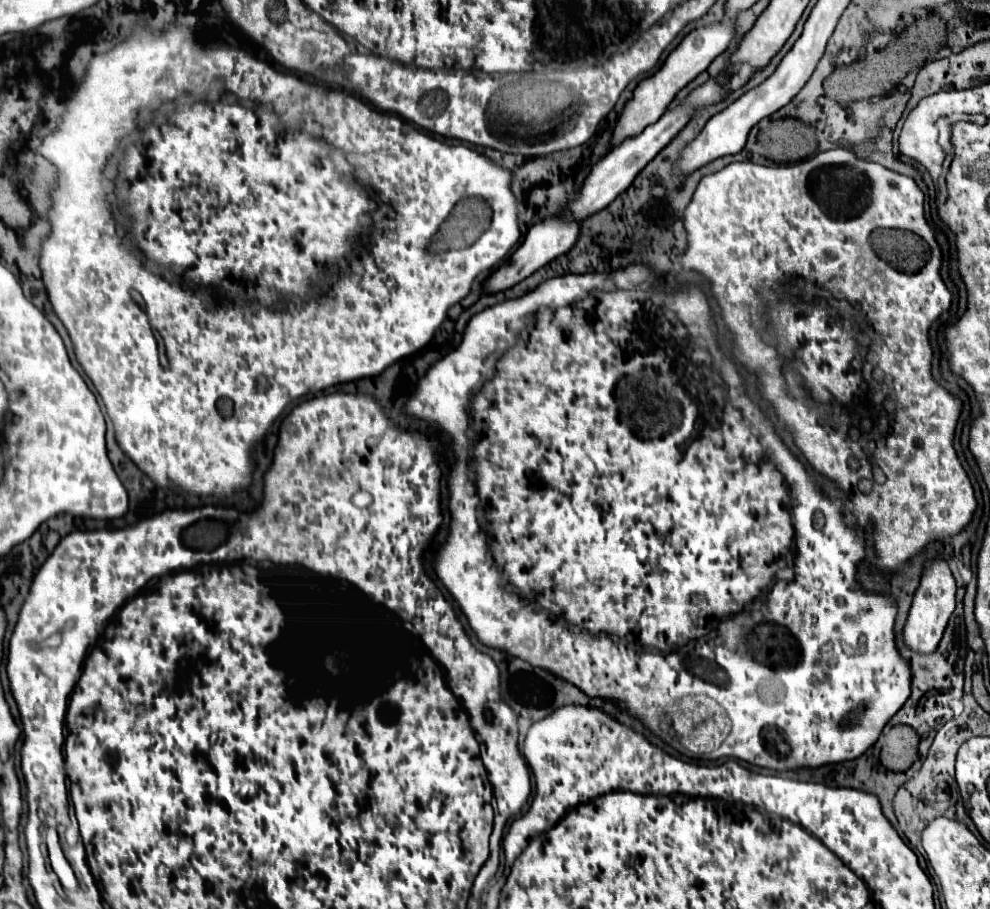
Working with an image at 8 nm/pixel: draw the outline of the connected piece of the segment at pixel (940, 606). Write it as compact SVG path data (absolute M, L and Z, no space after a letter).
M936 560L932 564L928 564L922 574L920 586L914 594L914 602L912 602L912 608L910 608L906 626L904 626L904 644L912 652L918 652L918 654L934 654L936 652L936 648L942 640L942 634L946 630L948 618L954 612L954 594L956 594L956 582L950 574L948 564L944 560Z

